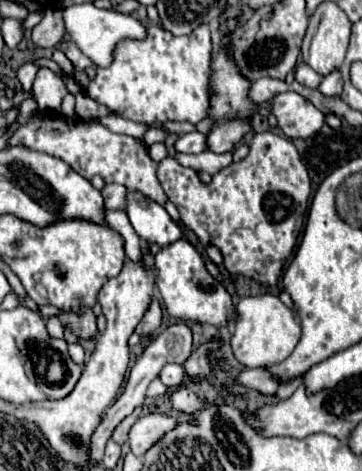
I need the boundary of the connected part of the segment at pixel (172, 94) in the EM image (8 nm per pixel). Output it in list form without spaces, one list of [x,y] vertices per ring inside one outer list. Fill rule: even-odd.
[[[144,22],[148,34],[136,42],[126,38],[116,46],[112,64],[108,68],[96,66],[88,56],[80,52],[74,42],[62,42],[60,50],[74,66],[74,80],[82,86],[84,94],[118,112],[122,118],[130,118],[138,124],[160,126],[168,120],[198,124],[208,112],[208,86],[210,86],[210,28],[198,26],[192,34],[172,36],[156,22]],[[86,68],[94,68],[96,76],[90,78]]]

